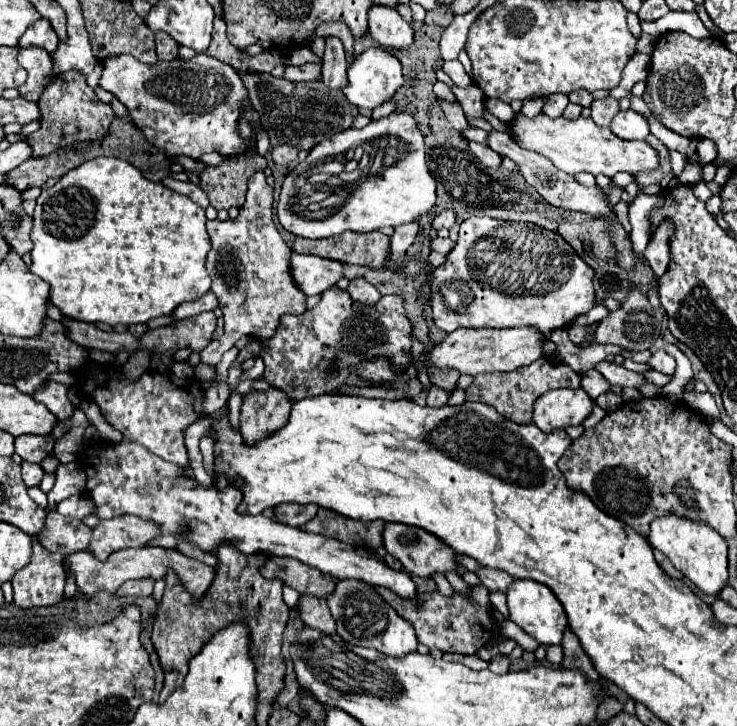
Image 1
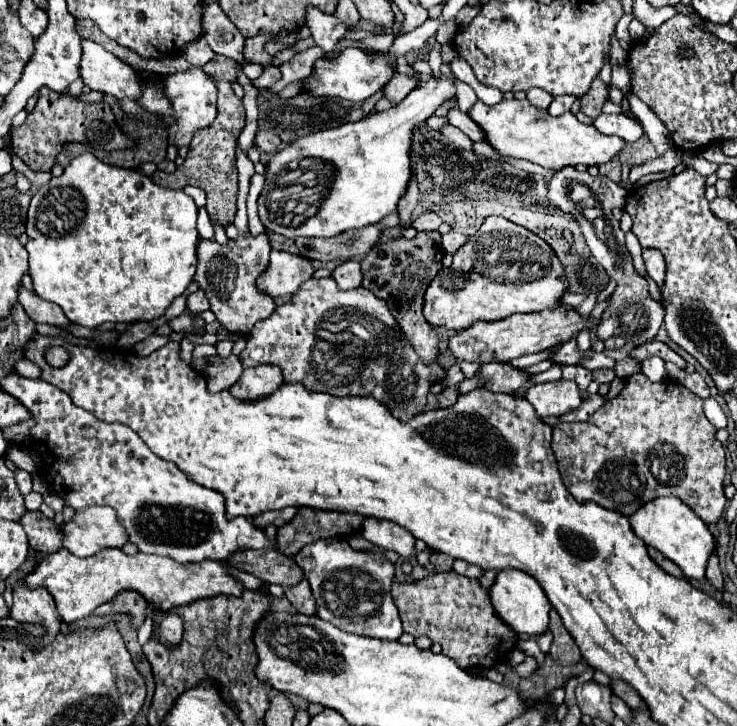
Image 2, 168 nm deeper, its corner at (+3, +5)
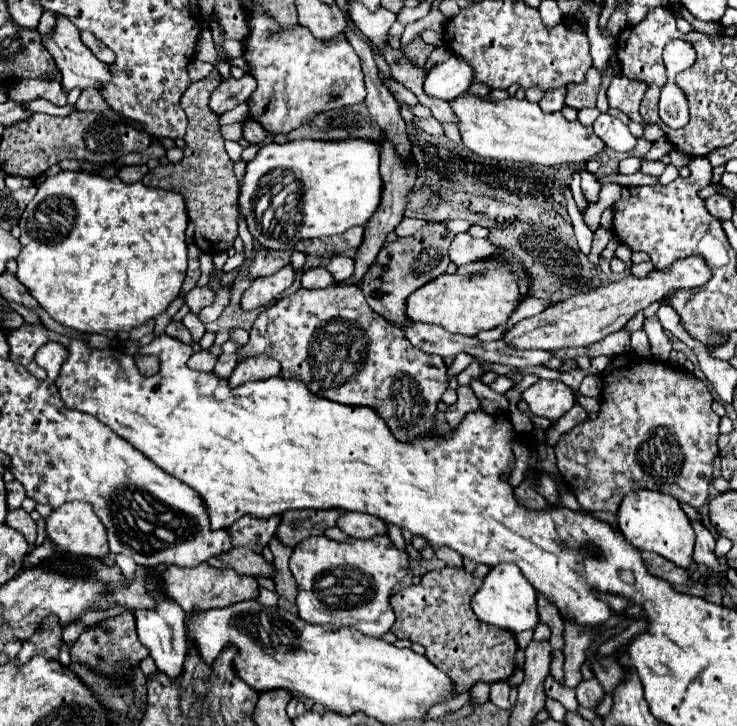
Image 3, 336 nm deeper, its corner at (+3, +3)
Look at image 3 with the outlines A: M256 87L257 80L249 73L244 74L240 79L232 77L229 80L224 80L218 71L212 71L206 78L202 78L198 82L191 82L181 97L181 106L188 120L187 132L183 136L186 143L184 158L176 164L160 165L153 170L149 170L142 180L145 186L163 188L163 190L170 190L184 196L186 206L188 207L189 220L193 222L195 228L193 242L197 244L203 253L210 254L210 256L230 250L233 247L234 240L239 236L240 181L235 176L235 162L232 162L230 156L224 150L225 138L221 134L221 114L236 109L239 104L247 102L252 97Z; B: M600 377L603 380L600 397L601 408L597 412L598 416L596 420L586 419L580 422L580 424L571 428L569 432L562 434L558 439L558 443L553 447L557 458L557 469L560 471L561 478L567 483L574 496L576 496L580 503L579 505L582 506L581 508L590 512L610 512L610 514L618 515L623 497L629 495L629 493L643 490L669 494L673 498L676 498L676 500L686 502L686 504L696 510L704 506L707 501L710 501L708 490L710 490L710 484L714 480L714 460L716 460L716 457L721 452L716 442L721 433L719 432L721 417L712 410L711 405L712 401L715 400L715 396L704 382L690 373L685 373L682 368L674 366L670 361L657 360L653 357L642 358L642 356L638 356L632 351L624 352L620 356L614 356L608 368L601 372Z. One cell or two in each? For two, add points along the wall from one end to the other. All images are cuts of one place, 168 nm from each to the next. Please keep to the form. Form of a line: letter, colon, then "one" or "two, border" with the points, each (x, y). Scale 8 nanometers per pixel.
A: two, border (223, 79), (212, 92), (208, 102), (209, 106), (220, 115)
B: one

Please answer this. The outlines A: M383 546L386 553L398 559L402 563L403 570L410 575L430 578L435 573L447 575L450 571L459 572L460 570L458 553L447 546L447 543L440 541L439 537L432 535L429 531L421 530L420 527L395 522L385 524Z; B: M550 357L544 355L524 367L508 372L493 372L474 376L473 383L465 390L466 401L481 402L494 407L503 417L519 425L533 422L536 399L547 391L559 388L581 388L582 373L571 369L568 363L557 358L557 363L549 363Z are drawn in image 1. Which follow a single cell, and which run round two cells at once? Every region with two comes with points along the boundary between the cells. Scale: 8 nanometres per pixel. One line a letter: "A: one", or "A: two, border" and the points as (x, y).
A: one
B: one

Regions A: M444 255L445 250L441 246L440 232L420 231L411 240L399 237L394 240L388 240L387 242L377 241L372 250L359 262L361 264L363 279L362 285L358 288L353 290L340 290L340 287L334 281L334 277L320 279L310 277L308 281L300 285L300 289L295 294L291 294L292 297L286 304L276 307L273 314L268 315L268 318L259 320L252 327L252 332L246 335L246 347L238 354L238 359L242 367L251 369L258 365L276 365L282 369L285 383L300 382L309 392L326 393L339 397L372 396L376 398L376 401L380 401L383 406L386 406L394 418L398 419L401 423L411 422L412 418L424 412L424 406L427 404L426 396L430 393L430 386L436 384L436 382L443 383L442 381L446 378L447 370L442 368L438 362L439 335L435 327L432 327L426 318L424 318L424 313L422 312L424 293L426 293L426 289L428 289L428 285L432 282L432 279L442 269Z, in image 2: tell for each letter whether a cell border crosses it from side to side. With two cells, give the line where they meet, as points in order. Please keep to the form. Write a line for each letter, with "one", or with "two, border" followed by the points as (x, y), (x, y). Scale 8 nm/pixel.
A: two, border (361, 285), (385, 302), (389, 313), (415, 353), (426, 362), (437, 361)

